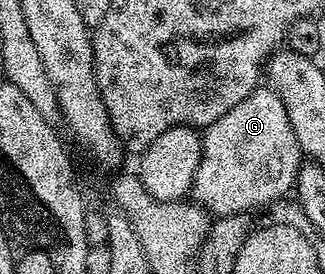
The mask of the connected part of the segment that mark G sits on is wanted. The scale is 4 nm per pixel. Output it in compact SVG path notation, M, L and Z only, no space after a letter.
M260 87L249 93L246 99L242 99L242 103L226 111L222 119L207 126L203 130L202 140L204 150L200 152L191 196L203 205L209 214L227 215L253 211L252 209L258 208L259 205L260 208L267 207L271 201L285 196L295 186L296 173L302 164L300 144L294 135L294 127L290 123L290 115L286 115L282 99L270 87Z

